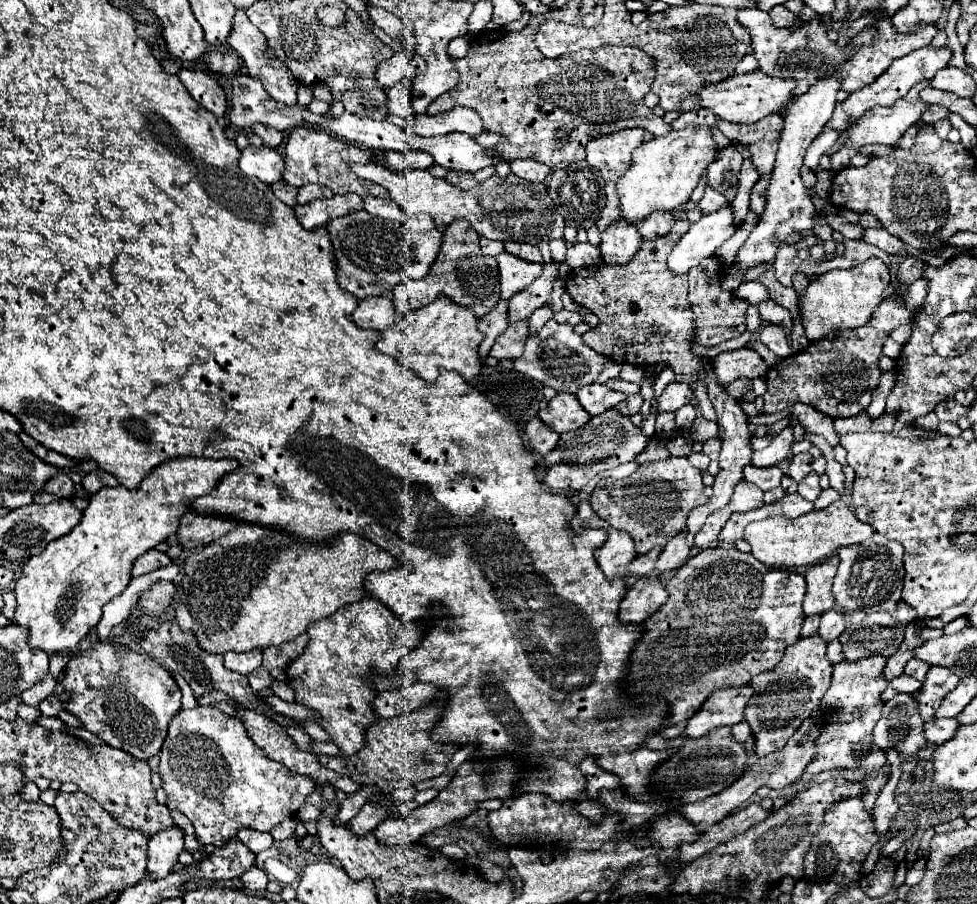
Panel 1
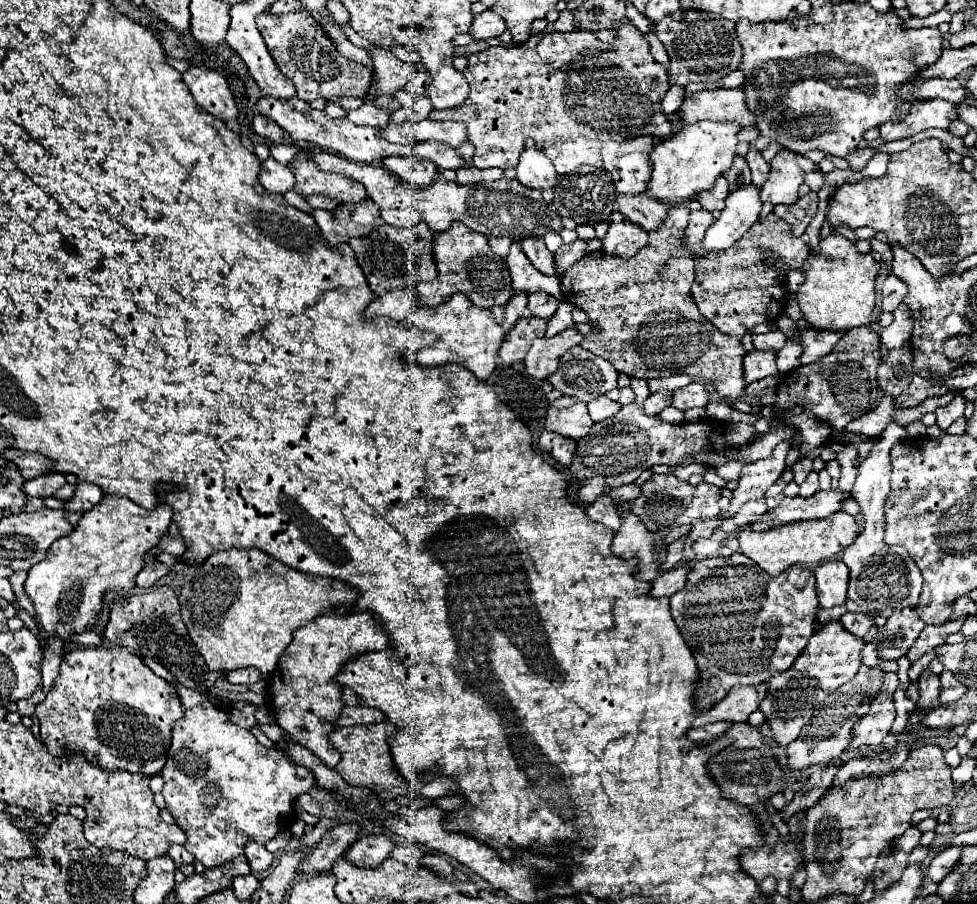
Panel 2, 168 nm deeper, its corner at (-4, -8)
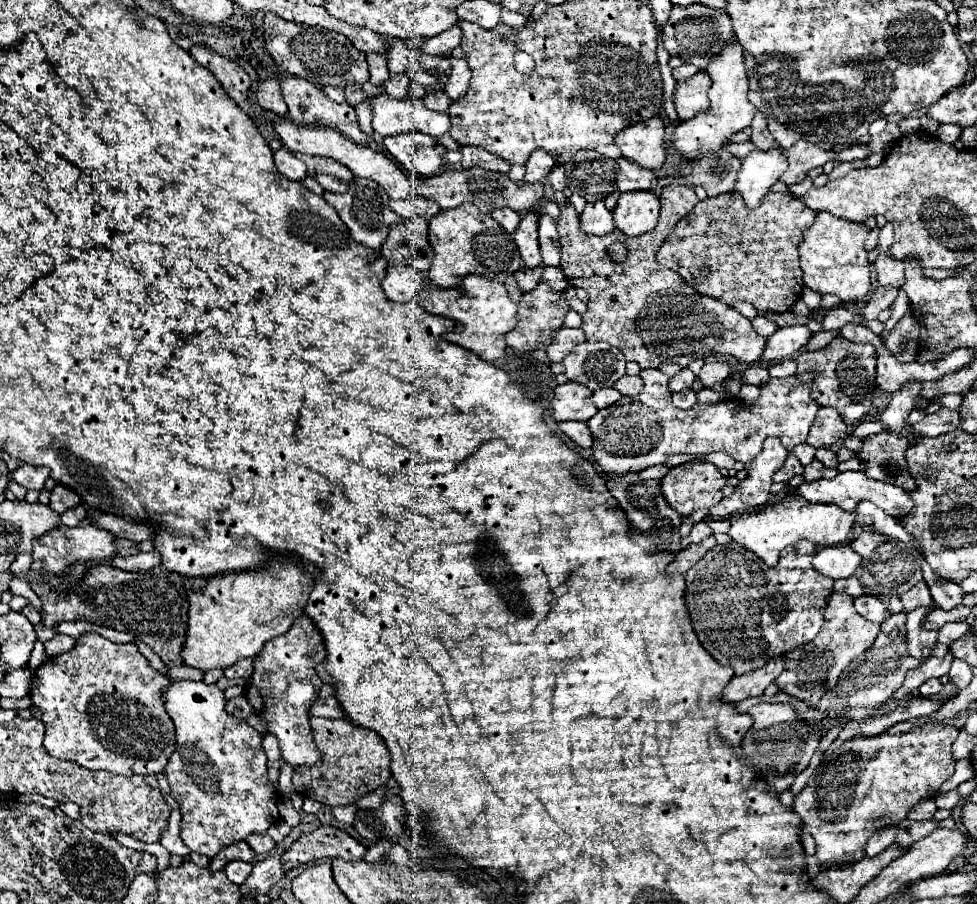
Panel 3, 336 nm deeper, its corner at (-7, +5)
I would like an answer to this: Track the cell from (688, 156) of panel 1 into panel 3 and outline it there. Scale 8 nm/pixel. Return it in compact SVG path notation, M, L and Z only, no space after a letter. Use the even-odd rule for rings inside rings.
M737 38L727 42L727 46L723 48L723 52L719 52L719 56L713 56L705 72L711 76L713 82L709 88L709 92L713 94L713 106L707 112L677 124L673 130L673 146L681 156L687 158L695 158L705 152L717 152L737 130L747 128L757 112L757 108L753 108L753 104L747 100L749 80L747 80L743 48L737 42Z

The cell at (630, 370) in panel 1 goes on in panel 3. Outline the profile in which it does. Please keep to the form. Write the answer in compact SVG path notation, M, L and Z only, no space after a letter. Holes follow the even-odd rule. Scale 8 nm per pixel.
M641 370L639 376L645 382L641 394L621 396L617 404L599 410L587 422L593 434L593 458L599 470L609 478L663 464L671 454L709 454L723 450L747 464L761 452L761 444L769 436L779 438L791 453L797 444L805 443L819 408L809 396L817 372L769 378L759 386L761 394L751 406L739 400L721 400L715 404L697 404L691 410L677 410L673 406L667 388L669 378L661 370Z

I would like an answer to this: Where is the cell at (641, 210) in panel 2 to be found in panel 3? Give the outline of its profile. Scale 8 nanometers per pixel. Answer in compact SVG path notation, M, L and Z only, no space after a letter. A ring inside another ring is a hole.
M619 158L619 172L617 172L617 188L619 192L631 192L631 190L651 190L657 196L661 196L661 182L659 178L647 170L641 168L641 164L633 164L631 160Z

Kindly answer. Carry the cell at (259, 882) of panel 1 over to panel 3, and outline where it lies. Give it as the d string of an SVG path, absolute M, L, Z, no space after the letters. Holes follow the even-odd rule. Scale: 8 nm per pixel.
M233 860L225 866L225 874L227 878L233 882L233 884L243 884L247 878L249 878L249 872L251 872L253 864L249 862L241 862L241 860Z

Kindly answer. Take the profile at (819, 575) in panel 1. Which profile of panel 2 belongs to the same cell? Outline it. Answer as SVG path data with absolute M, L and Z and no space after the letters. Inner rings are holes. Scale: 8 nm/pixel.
M842 561L822 563L816 571L816 589L818 589L818 607L832 609L846 603L848 587L848 567Z

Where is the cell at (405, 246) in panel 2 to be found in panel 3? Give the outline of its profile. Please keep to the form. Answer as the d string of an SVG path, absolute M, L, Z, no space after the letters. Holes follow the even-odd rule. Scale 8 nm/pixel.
M415 216L403 224L391 226L389 238L379 252L387 258L389 266L411 264L419 270L429 270L433 248L427 240L427 220Z

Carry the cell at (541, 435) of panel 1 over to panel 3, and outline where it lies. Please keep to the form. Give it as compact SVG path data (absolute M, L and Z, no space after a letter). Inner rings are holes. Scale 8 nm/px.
M569 422L569 424L559 424L561 432L565 432L573 442L577 442L581 448L591 448L593 438L589 432L587 424L577 424L577 422Z

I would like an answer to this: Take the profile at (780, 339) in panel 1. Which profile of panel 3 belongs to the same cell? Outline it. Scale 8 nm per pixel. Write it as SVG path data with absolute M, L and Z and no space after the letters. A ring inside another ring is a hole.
M757 314L757 316L751 320L751 326L753 326L753 330L755 330L757 334L761 334L761 336L771 336L771 334L777 332L777 328L779 328L775 322L767 320L767 318L761 316L761 314Z

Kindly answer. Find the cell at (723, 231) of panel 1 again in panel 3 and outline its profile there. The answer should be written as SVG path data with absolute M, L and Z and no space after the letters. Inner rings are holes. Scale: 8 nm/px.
M775 146L765 152L755 148L743 160L737 180L737 192L743 196L747 208L755 210L771 186L781 178L789 162L785 160L783 148Z

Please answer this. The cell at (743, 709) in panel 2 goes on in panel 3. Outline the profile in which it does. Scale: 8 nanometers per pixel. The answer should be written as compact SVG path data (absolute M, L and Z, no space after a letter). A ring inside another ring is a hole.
M783 656L769 660L763 668L735 676L723 690L725 702L741 702L747 698L763 696L763 690L785 670Z

